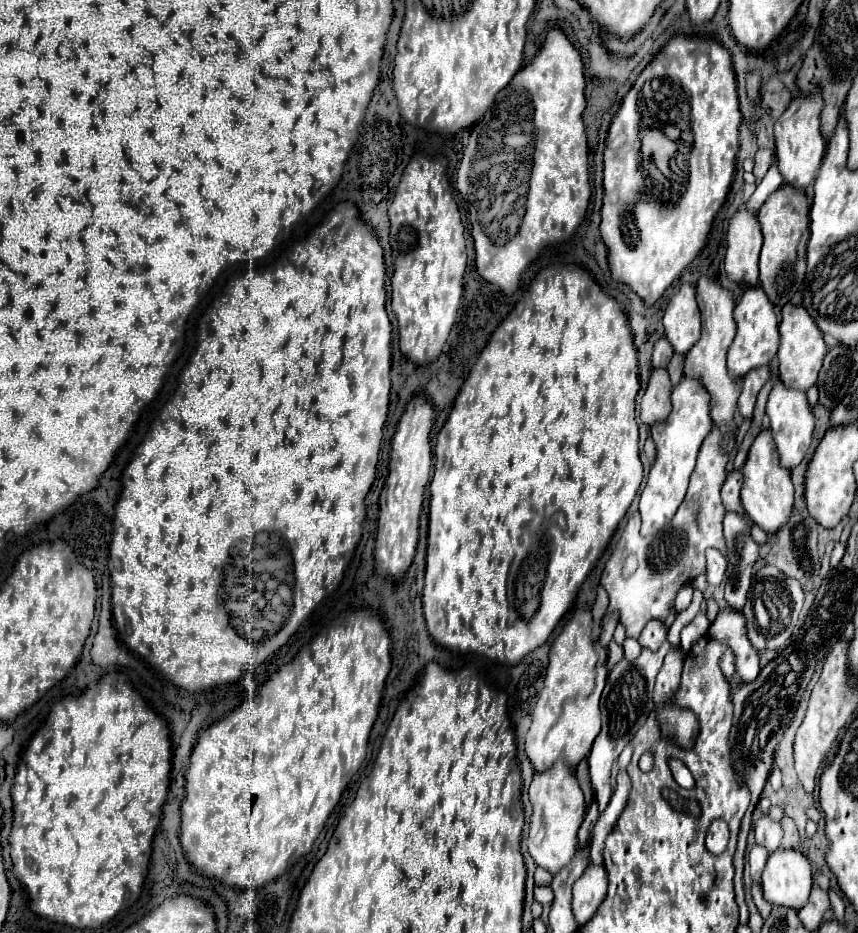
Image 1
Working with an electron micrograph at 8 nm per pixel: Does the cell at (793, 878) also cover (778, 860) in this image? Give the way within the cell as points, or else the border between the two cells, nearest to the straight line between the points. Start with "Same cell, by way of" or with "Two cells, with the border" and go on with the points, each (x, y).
Same cell, by way of (787, 873)

